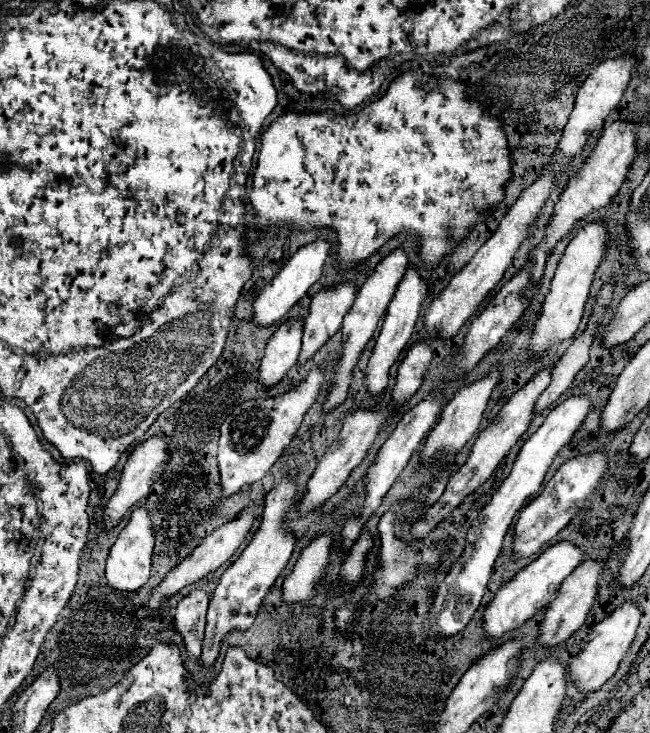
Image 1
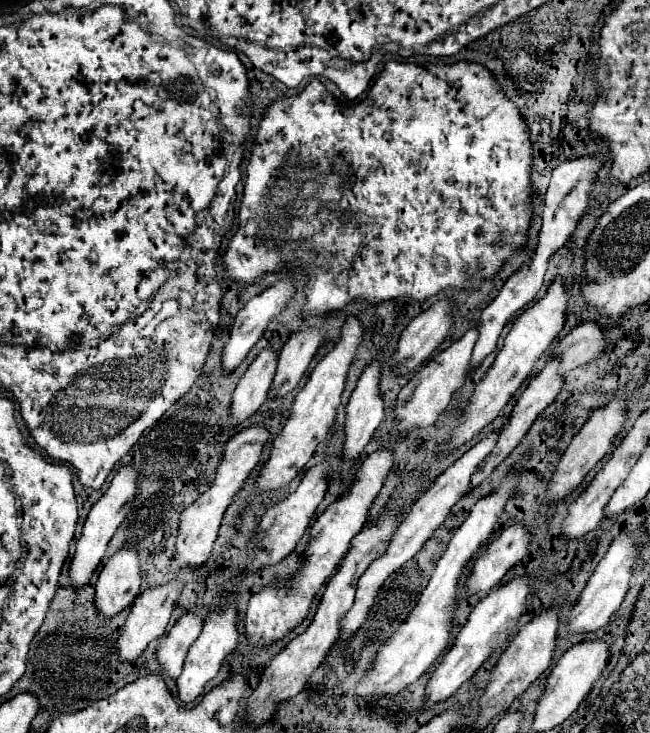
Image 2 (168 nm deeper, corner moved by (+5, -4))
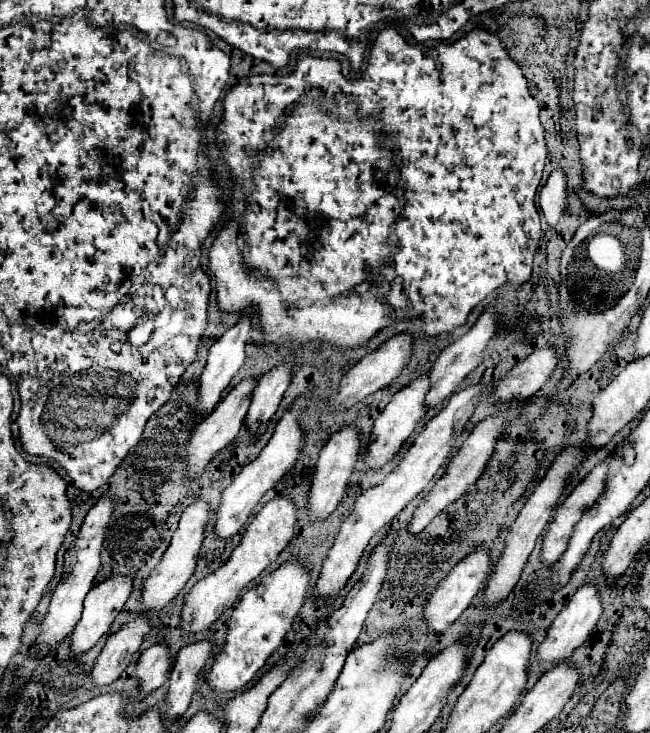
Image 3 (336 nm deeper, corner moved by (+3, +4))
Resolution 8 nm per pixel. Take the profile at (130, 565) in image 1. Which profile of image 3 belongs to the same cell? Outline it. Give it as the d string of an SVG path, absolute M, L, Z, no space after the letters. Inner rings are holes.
M128 578L104 580L88 592L84 600L82 620L70 636L70 650L74 658L88 652L104 634L108 634L112 622L122 612L130 592L132 582Z

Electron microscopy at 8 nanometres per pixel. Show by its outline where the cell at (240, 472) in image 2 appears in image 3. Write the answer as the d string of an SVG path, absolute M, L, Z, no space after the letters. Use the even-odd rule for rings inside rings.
M196 502L192 506L188 506L180 518L180 526L172 536L172 544L168 546L168 550L164 552L160 564L152 570L152 574L144 580L140 592L140 602L142 602L142 612L158 612L162 610L168 602L172 602L178 592L184 588L184 584L190 580L196 562L198 562L198 550L202 546L202 538L204 538L204 526L208 522L210 510L206 506L206 502Z

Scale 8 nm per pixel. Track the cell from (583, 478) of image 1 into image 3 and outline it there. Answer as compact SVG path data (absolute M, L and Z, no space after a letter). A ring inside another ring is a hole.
M478 548L476 552L472 552L470 556L460 560L450 570L450 574L430 592L430 596L424 604L422 618L426 620L426 630L432 634L442 634L470 606L472 598L482 588L482 584L486 582L488 572L490 572L490 556L488 556L488 550L484 550L484 548Z

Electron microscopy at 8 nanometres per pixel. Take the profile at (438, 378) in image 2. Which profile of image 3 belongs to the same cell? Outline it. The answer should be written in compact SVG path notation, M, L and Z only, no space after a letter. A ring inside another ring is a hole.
M422 374L418 380L414 380L410 386L402 388L400 392L394 394L392 402L384 408L384 412L378 416L376 424L374 424L374 430L372 430L372 436L370 436L370 444L368 444L368 450L366 450L366 466L368 470L378 470L382 468L386 462L390 462L394 458L394 454L402 448L404 440L416 430L418 422L426 416L426 408L424 408L424 396L428 394L430 386L428 386L428 374Z

